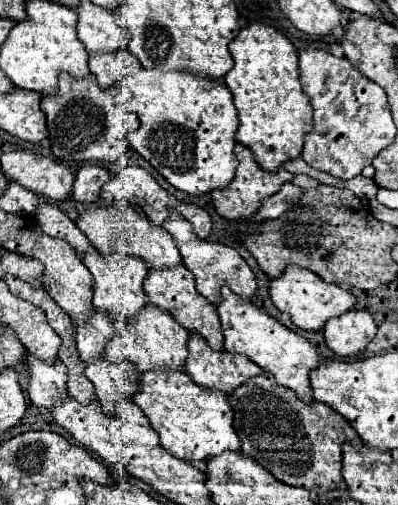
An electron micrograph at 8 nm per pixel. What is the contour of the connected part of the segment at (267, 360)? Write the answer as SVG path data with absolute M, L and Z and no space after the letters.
M227 285L221 287L221 301L217 305L217 313L221 319L227 351L247 355L253 363L273 373L279 385L293 389L297 397L303 399L305 403L313 399L313 391L309 387L309 371L319 365L319 355L303 335L281 325L277 319L261 311L251 299L249 301L241 299Z

